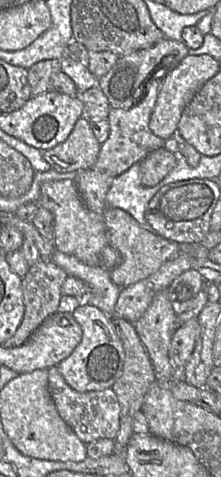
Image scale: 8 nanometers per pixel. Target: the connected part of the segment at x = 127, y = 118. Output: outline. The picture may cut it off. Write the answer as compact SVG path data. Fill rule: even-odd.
M151 76L147 81L145 98L129 110L111 108L108 115L110 133L108 139L101 144L100 152L94 169L112 177L117 177L127 171L135 163L139 163L149 153L163 148L162 138L156 136L149 128L149 121L154 110L162 79Z

